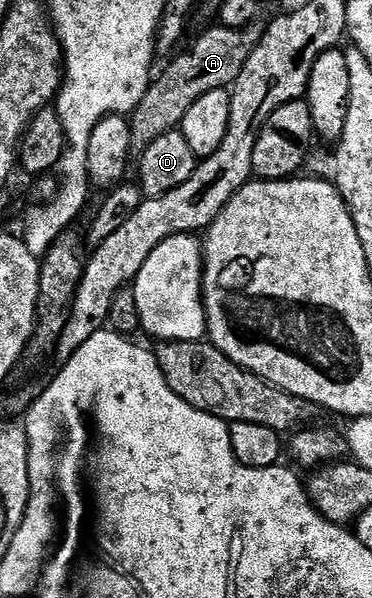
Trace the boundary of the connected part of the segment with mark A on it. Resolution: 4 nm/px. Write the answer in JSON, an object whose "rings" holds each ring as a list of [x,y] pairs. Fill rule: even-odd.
{"rings":[[[255,20],[244,28],[228,28],[221,24],[213,24],[183,54],[175,53],[170,63],[162,70],[162,75],[151,81],[148,92],[144,92],[144,100],[136,104],[136,108],[128,116],[131,130],[131,151],[140,152],[164,136],[164,132],[172,132],[181,127],[184,116],[200,96],[208,96],[208,92],[230,90],[234,82],[244,72],[244,64],[248,64],[248,56],[258,47],[264,29],[263,23]]]}

